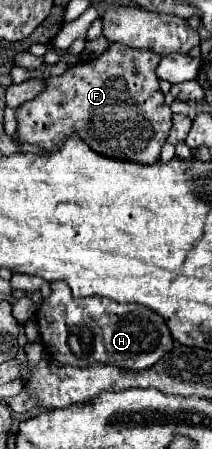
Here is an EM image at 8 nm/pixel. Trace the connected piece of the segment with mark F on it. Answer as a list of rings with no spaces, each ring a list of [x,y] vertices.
[[[113,42],[101,56],[79,62],[65,74],[49,78],[47,90],[41,96],[17,108],[19,142],[31,142],[45,148],[47,152],[55,152],[71,134],[77,134],[91,150],[101,156],[137,164],[155,164],[159,160],[163,144],[167,142],[173,114],[165,104],[163,92],[159,90],[159,80],[155,76],[159,60],[161,56],[153,50],[135,50],[125,46],[123,42]]]

